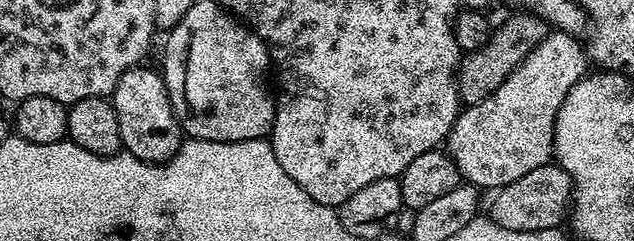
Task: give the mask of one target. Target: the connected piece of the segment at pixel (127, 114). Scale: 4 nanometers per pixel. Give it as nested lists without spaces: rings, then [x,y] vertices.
[[[139,63],[120,75],[120,83],[112,94],[112,104],[116,111],[116,123],[120,123],[123,150],[141,161],[161,163],[169,157],[175,157],[184,134],[178,116],[174,114],[166,80],[157,68],[145,69],[144,66]]]

